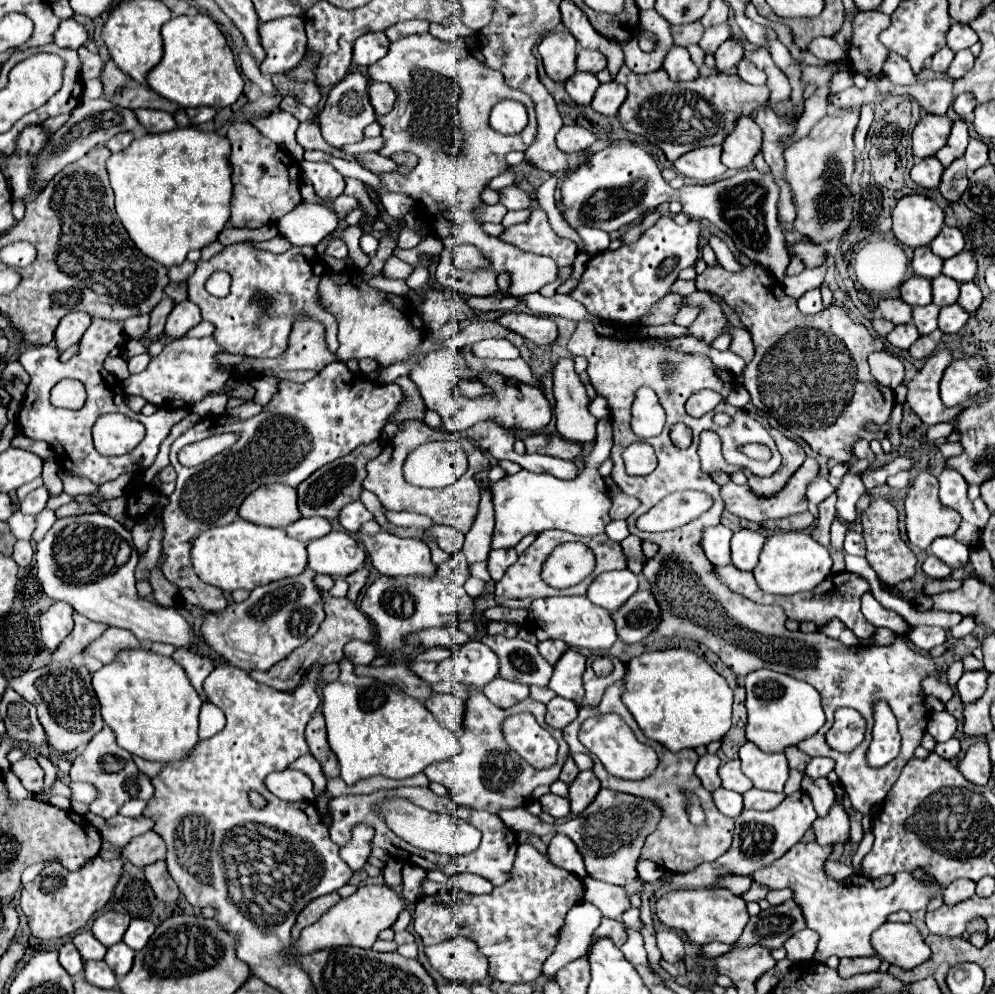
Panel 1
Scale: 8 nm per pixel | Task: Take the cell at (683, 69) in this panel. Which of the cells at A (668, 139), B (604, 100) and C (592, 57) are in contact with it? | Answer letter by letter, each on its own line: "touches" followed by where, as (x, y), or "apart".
A: touches (678, 80)
B: apart
C: apart

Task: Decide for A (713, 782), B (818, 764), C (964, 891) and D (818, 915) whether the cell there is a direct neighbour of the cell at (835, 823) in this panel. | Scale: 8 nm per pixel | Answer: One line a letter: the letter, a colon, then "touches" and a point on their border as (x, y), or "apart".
A: apart
B: apart
C: apart
D: touches (823, 845)

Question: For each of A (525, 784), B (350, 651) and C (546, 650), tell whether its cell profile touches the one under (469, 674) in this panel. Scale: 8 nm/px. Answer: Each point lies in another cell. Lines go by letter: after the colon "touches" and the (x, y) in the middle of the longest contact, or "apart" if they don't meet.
A: touches (475, 686)
B: apart
C: apart

